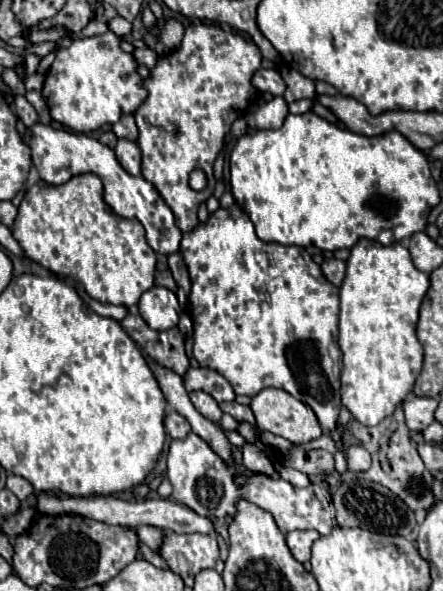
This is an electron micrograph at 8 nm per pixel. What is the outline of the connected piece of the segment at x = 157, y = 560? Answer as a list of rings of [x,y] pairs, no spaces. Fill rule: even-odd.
[[[139,543],[139,547],[137,547],[137,549],[139,549],[139,553],[141,553],[141,555],[143,555],[147,561],[151,561],[153,565],[159,565],[161,569],[165,567],[165,561],[163,561],[163,559],[161,559],[157,553],[153,553],[153,551],[151,551],[151,549],[149,549],[145,543]]]

